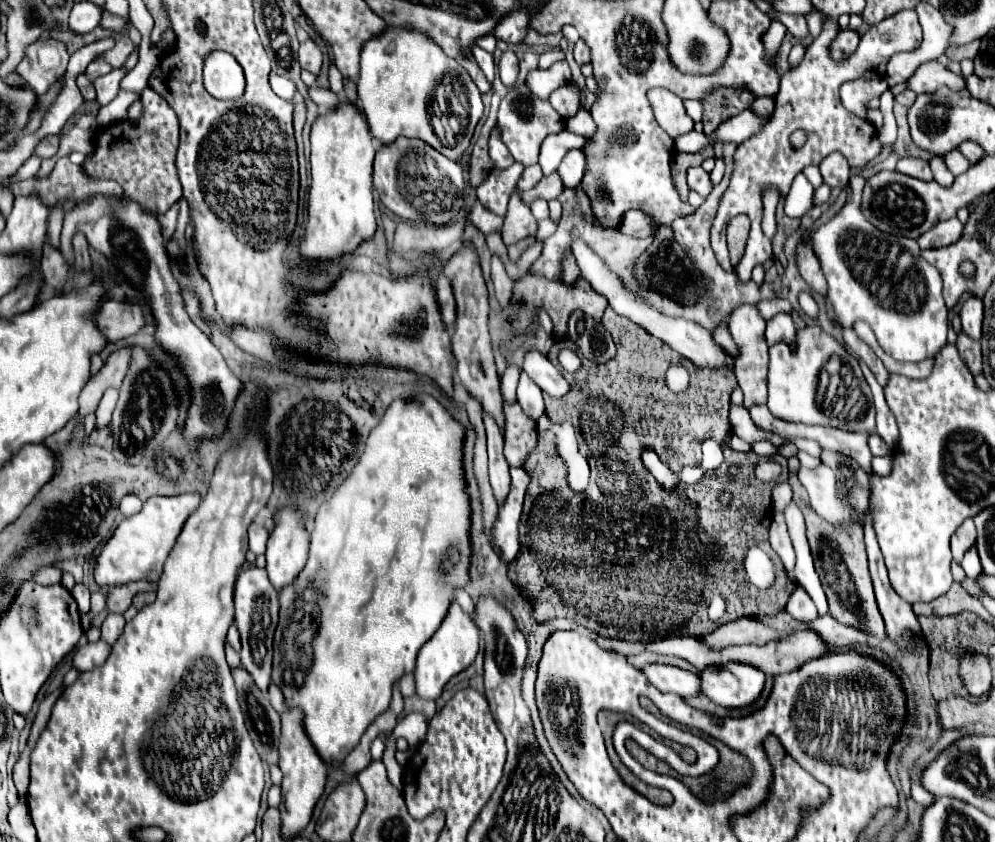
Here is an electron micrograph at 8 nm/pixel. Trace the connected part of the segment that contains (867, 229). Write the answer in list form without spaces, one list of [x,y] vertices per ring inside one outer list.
[[[853,176],[851,198],[811,236],[811,248],[829,286],[827,298],[843,328],[853,328],[857,320],[867,322],[891,358],[899,362],[933,358],[947,344],[949,324],[949,312],[941,296],[941,274],[921,258],[921,248],[915,240],[881,232],[861,214],[863,184],[861,176]]]

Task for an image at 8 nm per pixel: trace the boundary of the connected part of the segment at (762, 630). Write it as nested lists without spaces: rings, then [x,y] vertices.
[[[735,620],[717,628],[715,632],[701,638],[707,646],[729,646],[729,644],[765,644],[773,640],[781,640],[781,634],[765,624],[753,620]]]

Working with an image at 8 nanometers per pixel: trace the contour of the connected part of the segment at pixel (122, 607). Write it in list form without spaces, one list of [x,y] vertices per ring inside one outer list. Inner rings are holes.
[[[129,582],[125,586],[115,586],[109,590],[109,612],[117,612],[117,614],[123,614],[129,606],[131,606],[131,600],[135,594],[139,592],[149,592],[149,590],[155,590],[157,584],[149,584],[149,582]]]

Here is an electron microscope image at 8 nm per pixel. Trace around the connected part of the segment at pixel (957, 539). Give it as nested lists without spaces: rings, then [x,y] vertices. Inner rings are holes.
[[[967,518],[967,520],[955,530],[955,534],[951,536],[951,552],[953,552],[953,558],[955,558],[955,560],[961,560],[963,554],[975,544],[975,538],[977,538],[977,532],[975,532],[973,518]]]

